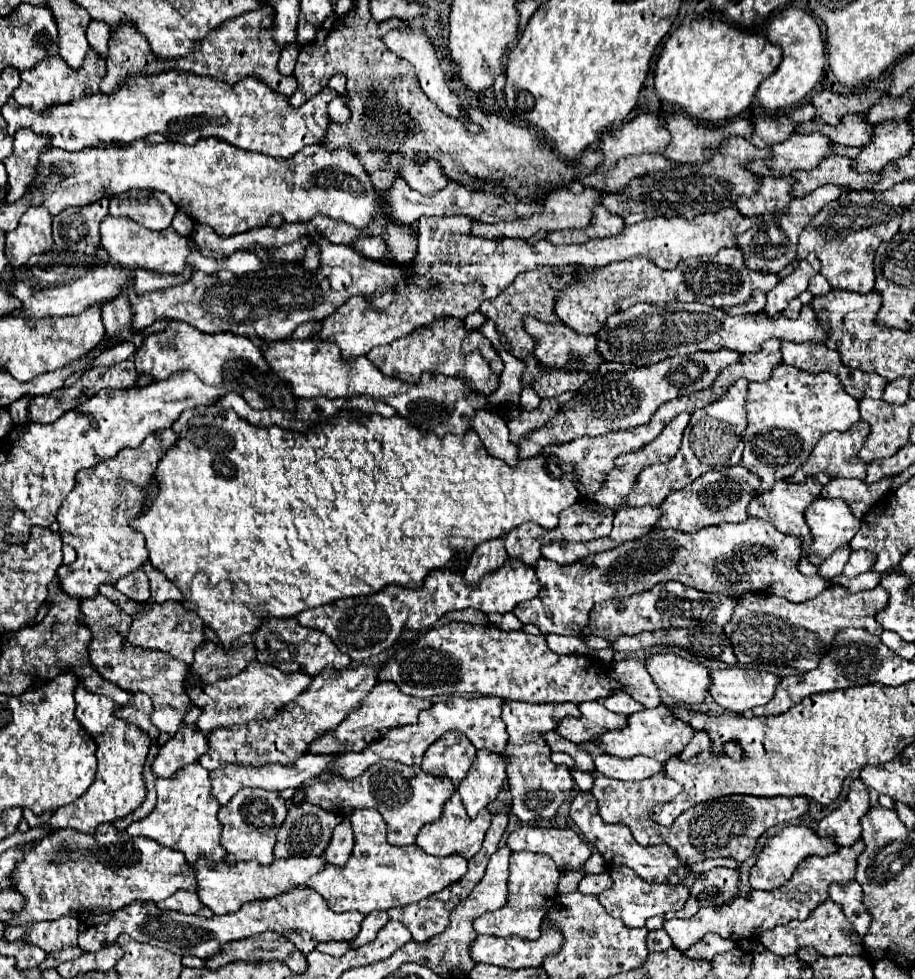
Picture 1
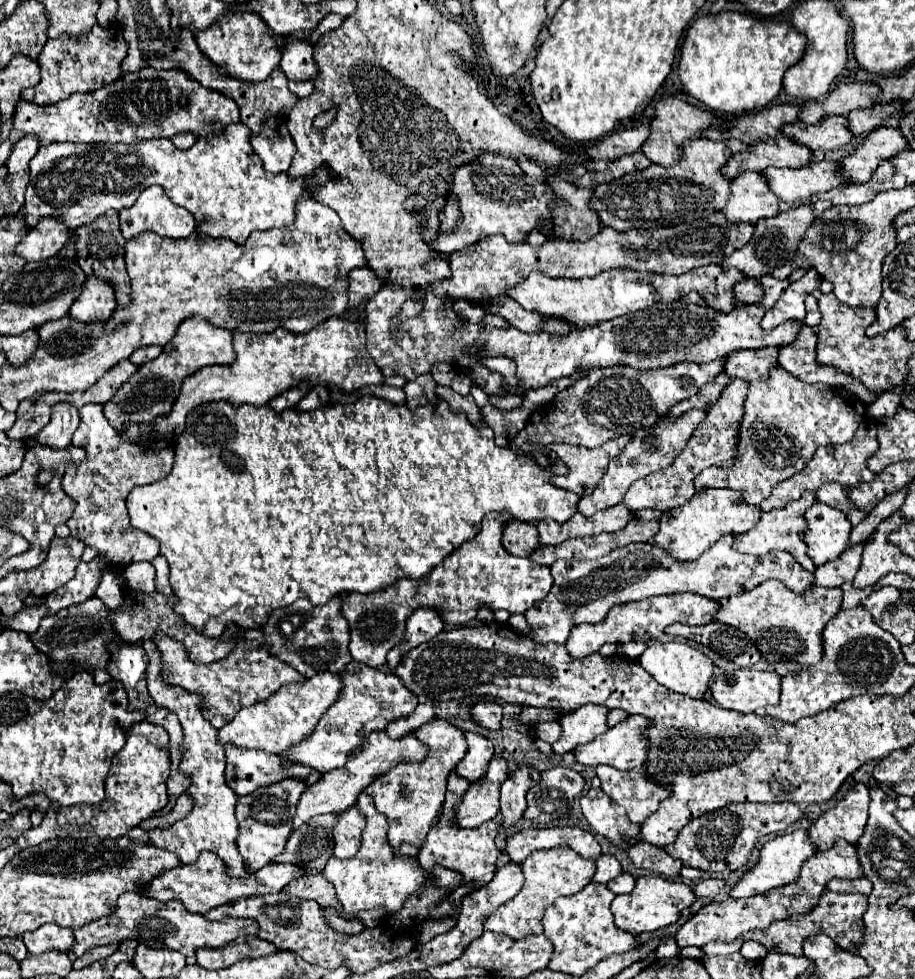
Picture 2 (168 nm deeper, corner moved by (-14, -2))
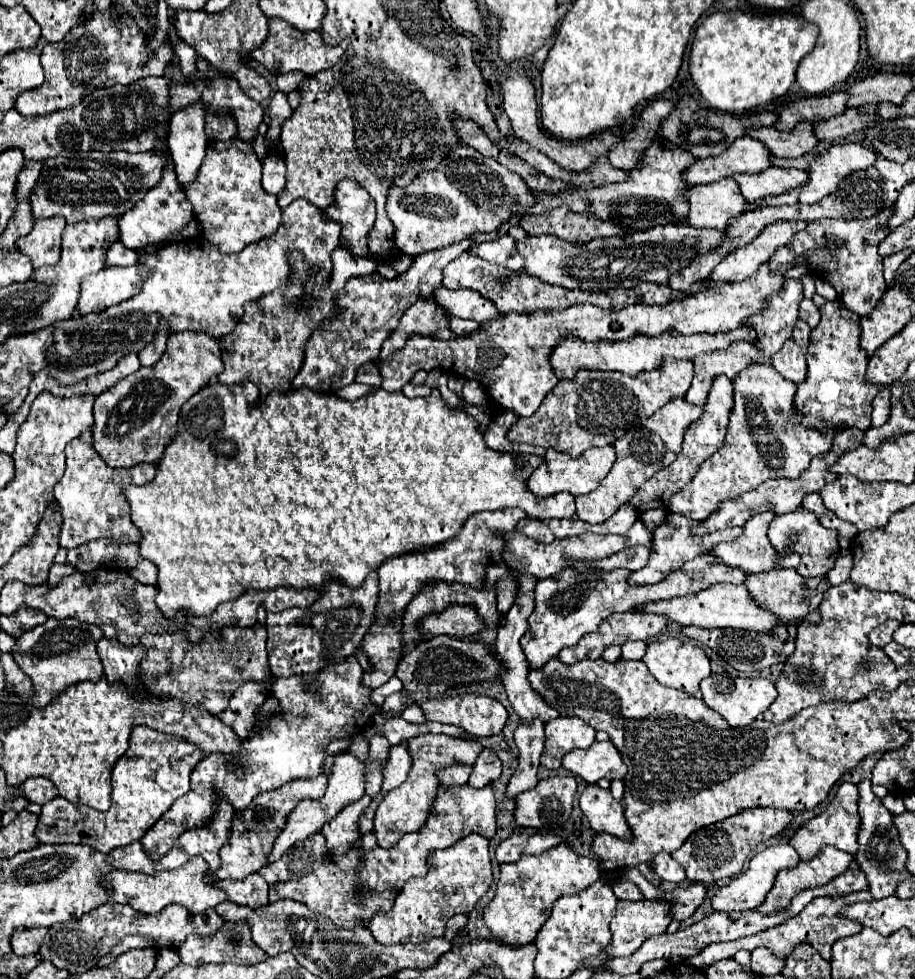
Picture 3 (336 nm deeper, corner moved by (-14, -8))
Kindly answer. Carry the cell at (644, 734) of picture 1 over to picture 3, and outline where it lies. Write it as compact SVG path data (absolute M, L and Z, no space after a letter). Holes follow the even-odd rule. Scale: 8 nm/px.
M594 743L588 749L572 749L564 755L562 767L586 783L598 783L600 779L622 779L626 765L620 759L618 749L610 743Z

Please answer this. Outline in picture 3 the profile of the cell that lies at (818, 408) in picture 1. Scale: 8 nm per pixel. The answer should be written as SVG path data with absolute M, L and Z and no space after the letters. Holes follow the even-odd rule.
M752 363L740 371L738 379L732 383L734 407L730 413L724 445L710 459L706 459L692 481L670 499L670 513L680 513L694 521L702 521L722 501L736 499L768 479L796 479L796 475L810 465L812 457L832 447L834 435L820 433L816 429L804 429L800 425L792 405L796 383L784 379L770 363Z

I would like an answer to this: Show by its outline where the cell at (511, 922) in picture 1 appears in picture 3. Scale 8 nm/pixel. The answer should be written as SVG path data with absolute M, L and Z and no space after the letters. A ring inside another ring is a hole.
M560 843L540 855L524 855L524 859L500 865L494 899L484 907L484 921L494 935L510 945L526 945L536 939L544 919L552 913L552 903L564 893L578 893L600 877L600 863L590 857L576 855L568 845Z

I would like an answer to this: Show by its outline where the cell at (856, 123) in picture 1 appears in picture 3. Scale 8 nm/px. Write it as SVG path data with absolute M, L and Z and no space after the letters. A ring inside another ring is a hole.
M808 121L798 123L788 133L782 133L776 127L752 127L748 135L762 141L774 157L796 159L804 153L810 153L818 145L818 139L812 131L812 123Z

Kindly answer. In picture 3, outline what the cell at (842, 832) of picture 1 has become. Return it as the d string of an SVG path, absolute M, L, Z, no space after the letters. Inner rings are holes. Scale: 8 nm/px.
M842 783L836 791L836 797L830 801L830 805L826 807L824 813L816 815L814 819L806 821L802 827L796 829L794 837L788 841L796 853L800 855L802 861L810 861L814 859L814 855L820 851L820 847L824 845L832 845L840 851L846 851L850 855L856 855L858 851L858 829L860 829L860 817L858 817L858 789L852 783Z

